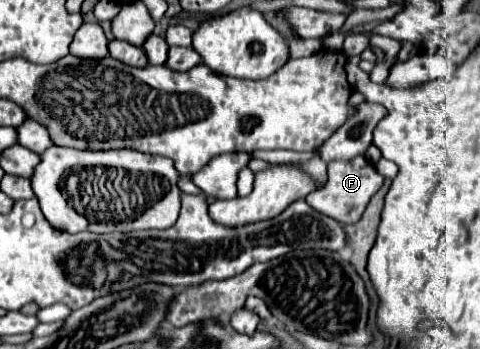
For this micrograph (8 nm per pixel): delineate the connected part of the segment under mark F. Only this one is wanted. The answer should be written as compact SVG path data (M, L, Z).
M357 157L357 159L351 159L349 163L345 161L337 161L337 163L329 163L329 181L323 189L317 189L313 193L307 195L307 203L327 215L327 217L333 217L335 221L343 223L343 225L351 225L351 223L357 223L369 203L369 199L381 189L383 185L383 177L375 171L373 163L367 161L365 157Z

